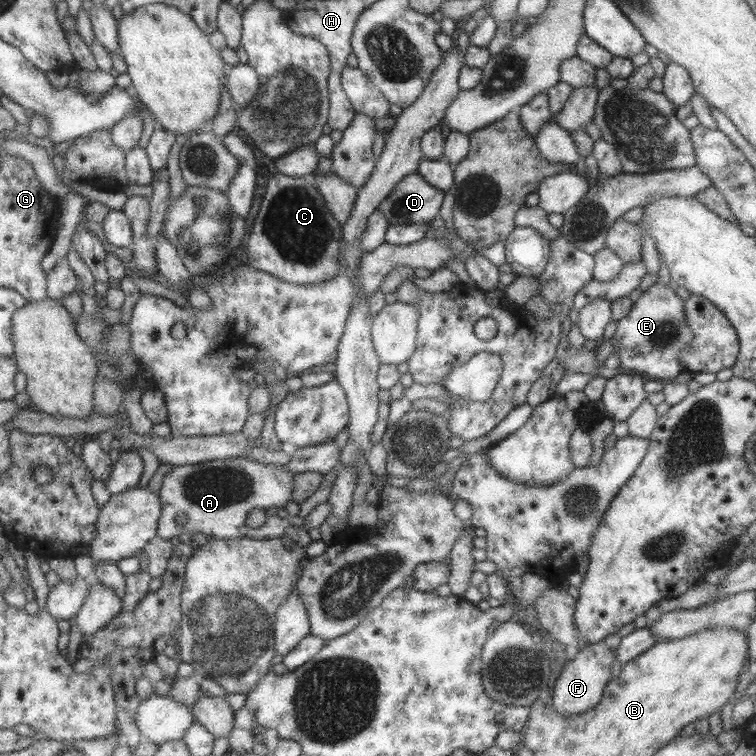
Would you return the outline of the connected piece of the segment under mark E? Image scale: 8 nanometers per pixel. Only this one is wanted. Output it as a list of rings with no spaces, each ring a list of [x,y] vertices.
[[[671,282],[666,285],[661,283],[652,284],[632,303],[629,312],[617,321],[615,332],[608,340],[611,340],[611,344],[613,344],[613,354],[617,354],[619,357],[619,367],[621,366],[622,371],[667,382],[683,371],[678,358],[680,358],[680,352],[692,341],[692,330],[685,318],[684,300],[681,300],[675,294],[674,286]]]

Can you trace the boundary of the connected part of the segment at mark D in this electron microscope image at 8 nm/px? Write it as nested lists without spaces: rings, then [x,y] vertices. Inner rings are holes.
[[[414,173],[395,187],[395,191],[380,204],[379,209],[387,215],[392,226],[397,226],[397,220],[399,225],[423,224],[439,216],[443,200],[445,192]],[[393,214],[397,218],[393,218]]]

